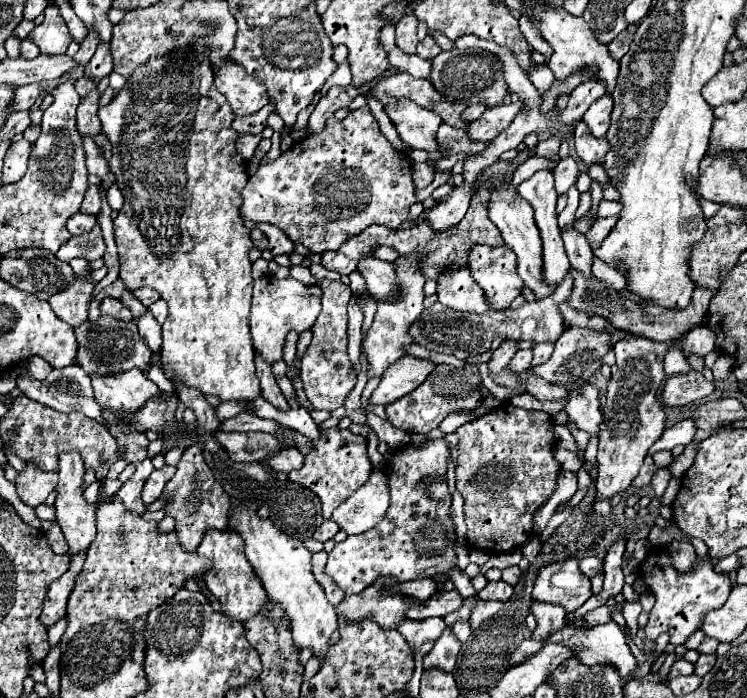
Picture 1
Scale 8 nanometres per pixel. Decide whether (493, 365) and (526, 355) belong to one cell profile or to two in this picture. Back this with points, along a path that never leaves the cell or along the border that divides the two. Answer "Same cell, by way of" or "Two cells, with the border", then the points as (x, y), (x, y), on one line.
Two cells, with the border (506, 368), (508, 366), (508, 363), (510, 363), (510, 361), (512, 360), (512, 357), (514, 357), (514, 355), (516, 354), (516, 351), (518, 350)

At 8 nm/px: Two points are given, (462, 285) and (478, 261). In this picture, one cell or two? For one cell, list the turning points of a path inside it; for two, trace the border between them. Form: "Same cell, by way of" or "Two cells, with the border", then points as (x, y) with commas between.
Two cells, with the border (468, 266), (473, 280), (476, 280), (476, 283), (484, 290), (485, 296), (495, 307), (495, 310)

